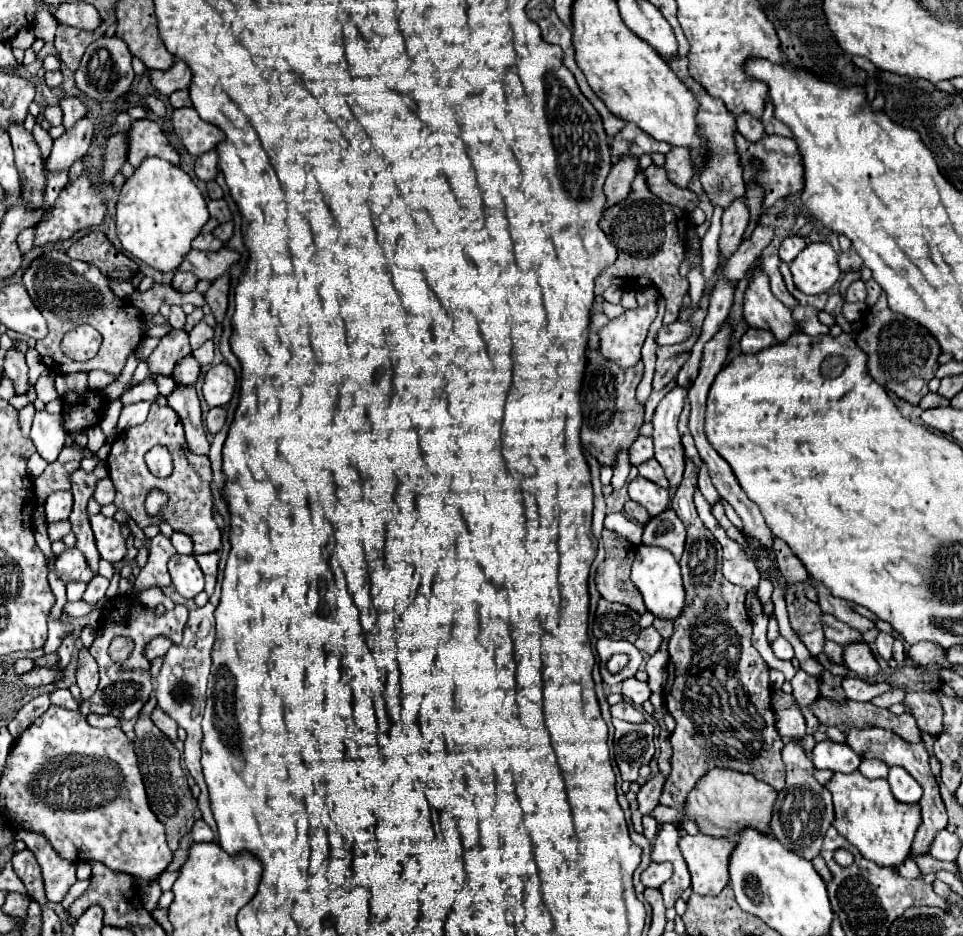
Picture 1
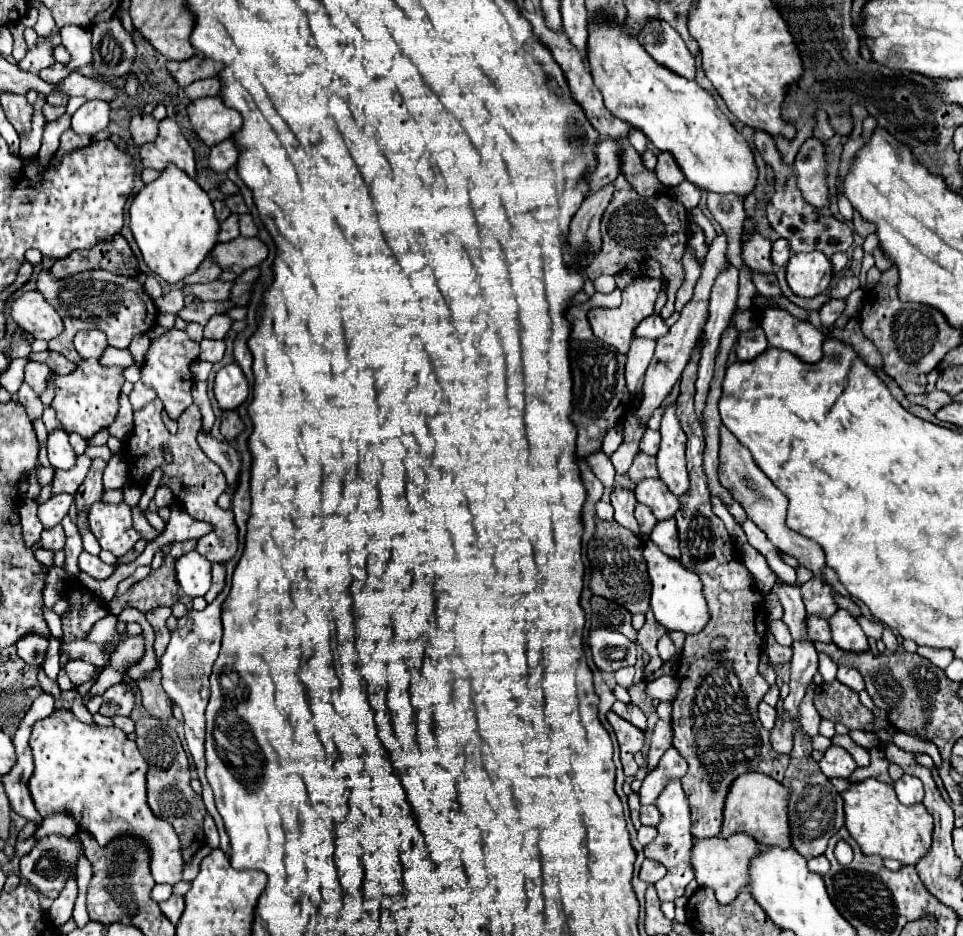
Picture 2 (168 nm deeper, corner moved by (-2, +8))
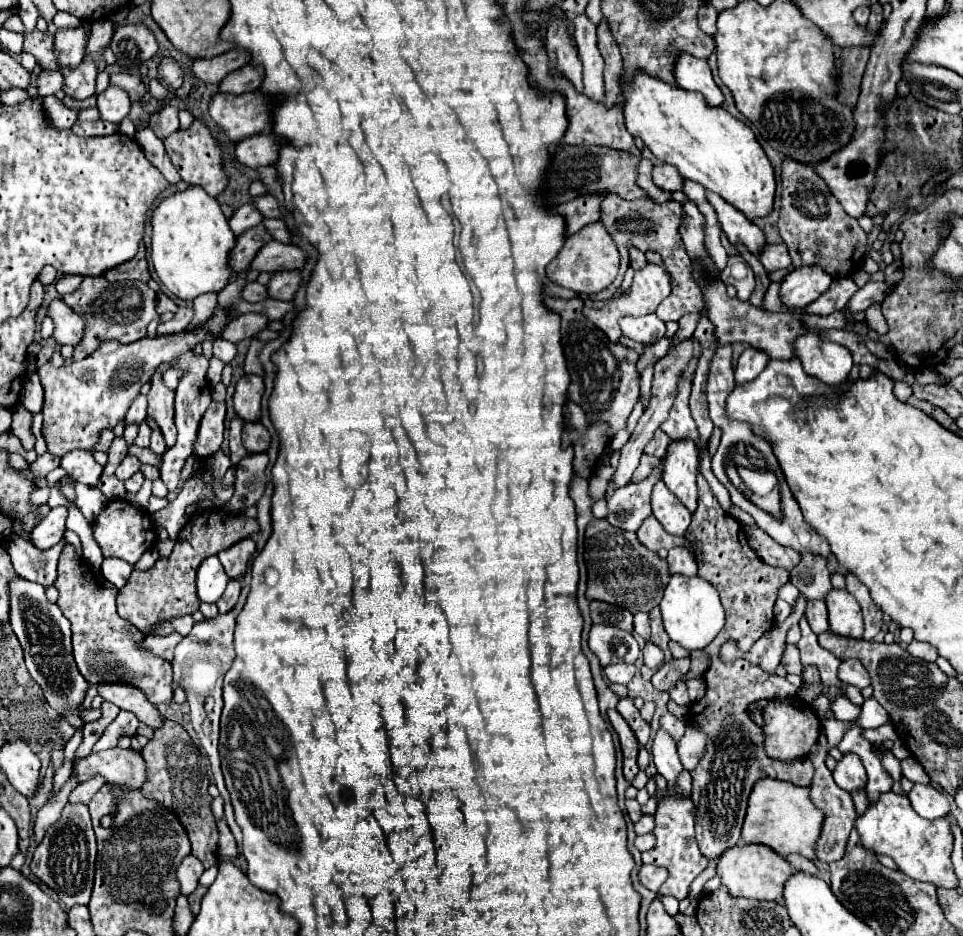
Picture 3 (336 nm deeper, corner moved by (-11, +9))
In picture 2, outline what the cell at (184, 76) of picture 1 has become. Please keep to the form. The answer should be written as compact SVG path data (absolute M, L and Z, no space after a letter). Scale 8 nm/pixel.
M194 55L186 61L168 61L166 67L180 87L186 87L198 79L214 77L222 69L218 61L206 61L200 55Z

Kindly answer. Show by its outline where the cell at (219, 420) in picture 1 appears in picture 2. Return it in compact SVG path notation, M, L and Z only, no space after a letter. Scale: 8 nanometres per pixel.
M222 411L222 421L220 421L220 433L224 435L226 441L232 441L240 431L244 429L244 423L240 421L236 411Z

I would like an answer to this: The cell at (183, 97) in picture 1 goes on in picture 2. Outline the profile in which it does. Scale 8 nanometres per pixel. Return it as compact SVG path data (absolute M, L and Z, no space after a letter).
M216 77L210 79L202 79L202 81L194 81L192 85L184 87L184 93L190 99L200 99L200 97L216 97L220 93L220 83Z

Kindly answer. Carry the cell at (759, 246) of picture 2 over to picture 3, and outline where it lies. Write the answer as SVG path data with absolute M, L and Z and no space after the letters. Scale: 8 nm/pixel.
M707 192L707 200L709 204L715 208L717 218L719 218L719 226L725 232L727 240L731 244L745 244L753 254L757 254L763 246L765 246L765 236L763 232L749 222L743 214L739 214L737 208L733 208L731 204L727 204L721 196L717 196L715 192Z

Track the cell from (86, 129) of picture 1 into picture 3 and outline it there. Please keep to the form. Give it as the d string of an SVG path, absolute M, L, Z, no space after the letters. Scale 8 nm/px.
M109 86L97 96L97 108L101 112L101 120L119 124L129 114L129 96L121 88Z

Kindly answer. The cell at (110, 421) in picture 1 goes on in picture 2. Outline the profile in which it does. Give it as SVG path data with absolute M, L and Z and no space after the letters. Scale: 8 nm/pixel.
M120 395L120 411L114 419L114 423L108 427L108 433L114 435L116 439L124 441L124 437L128 437L132 431L132 405L128 401L128 395Z

